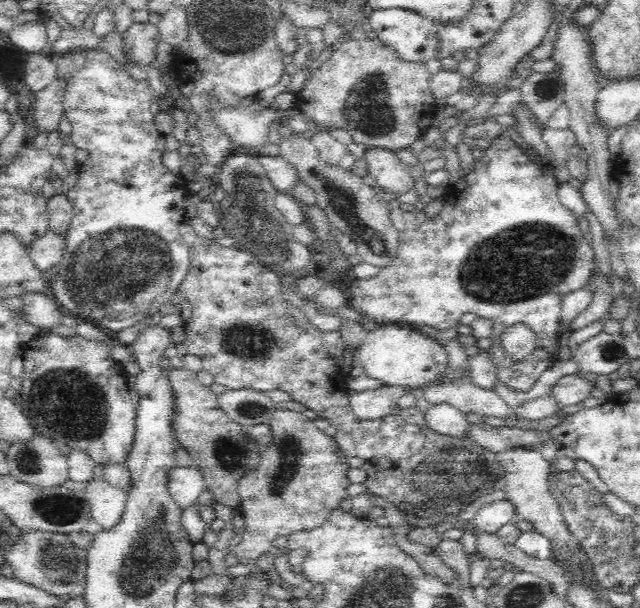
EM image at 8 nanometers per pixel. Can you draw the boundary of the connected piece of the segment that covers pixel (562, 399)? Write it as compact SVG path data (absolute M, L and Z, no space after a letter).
M576 372L562 376L550 393L554 393L558 399L560 408L564 408L571 404L578 404L578 402L583 403L586 398L590 398L594 388L596 388L594 380L584 378Z

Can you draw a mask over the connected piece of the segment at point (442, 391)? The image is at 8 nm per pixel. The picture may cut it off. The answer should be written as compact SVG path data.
M447 377L446 382L424 388L424 392L425 399L432 404L448 403L464 417L475 414L480 417L499 418L505 421L520 422L523 419L516 413L516 409L506 404L504 397L498 394L498 391L486 390L474 383L457 382L451 380L451 377Z

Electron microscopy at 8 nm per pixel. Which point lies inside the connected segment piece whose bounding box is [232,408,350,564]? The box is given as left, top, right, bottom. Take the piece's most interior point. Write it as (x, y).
(302, 477)

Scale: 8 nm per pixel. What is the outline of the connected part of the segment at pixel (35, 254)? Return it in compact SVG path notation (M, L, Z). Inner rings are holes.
M46 232L29 246L29 257L36 270L46 276L47 270L58 265L64 246L63 236Z

